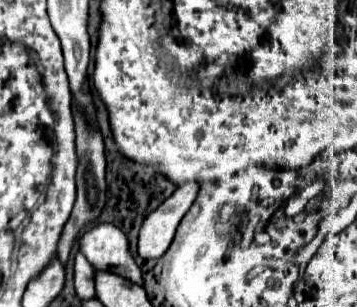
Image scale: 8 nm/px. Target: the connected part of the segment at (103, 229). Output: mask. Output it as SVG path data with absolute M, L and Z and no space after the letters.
M97 223L89 231L81 233L79 249L93 269L105 269L131 279L133 283L143 283L141 269L129 253L127 237L111 223Z

